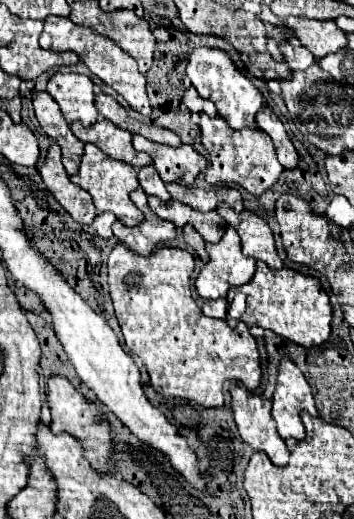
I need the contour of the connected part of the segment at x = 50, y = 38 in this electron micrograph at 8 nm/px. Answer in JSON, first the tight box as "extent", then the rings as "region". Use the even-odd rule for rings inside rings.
{"extent":[39,16,153,116],"region":[[[53,16],[53,18],[45,18],[45,28],[41,32],[39,44],[45,50],[53,50],[53,52],[75,52],[79,56],[79,60],[97,78],[101,78],[117,94],[121,94],[133,110],[141,112],[143,116],[151,116],[153,108],[151,108],[151,104],[147,100],[147,94],[145,94],[145,76],[137,70],[137,62],[133,58],[129,58],[125,52],[121,52],[121,48],[113,46],[113,42],[109,42],[109,38],[97,36],[97,34],[93,34],[93,30],[89,30],[85,26],[77,26],[69,18]]]}

